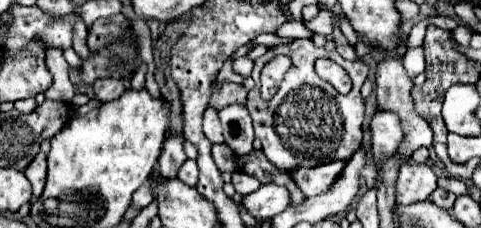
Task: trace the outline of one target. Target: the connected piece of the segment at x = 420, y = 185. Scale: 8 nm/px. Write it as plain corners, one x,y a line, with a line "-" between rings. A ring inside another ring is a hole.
402,164
396,180
396,202
406,206
428,200
436,190
436,174
428,164

